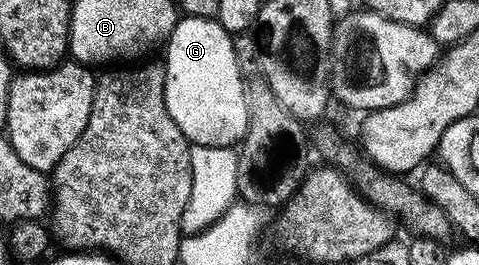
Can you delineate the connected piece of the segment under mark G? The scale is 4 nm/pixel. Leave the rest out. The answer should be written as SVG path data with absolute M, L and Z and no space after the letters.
M183 16L178 19L170 38L165 43L165 108L173 116L173 124L181 128L188 143L205 146L234 147L242 143L247 135L249 112L243 87L243 73L237 64L235 40L215 18L193 18Z

